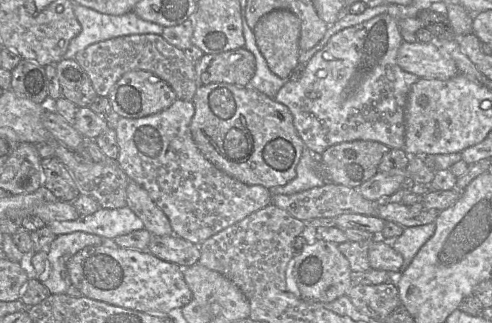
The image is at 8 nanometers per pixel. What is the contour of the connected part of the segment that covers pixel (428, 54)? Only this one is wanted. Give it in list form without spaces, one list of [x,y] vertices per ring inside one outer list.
[[[402,42],[397,53],[397,64],[419,78],[447,80],[459,72],[451,58],[433,42]]]

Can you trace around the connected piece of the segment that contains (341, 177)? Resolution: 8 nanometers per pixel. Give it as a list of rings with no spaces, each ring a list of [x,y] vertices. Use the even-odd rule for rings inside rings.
[[[370,140],[332,145],[321,154],[323,176],[328,182],[357,188],[378,172],[382,157],[390,149]]]

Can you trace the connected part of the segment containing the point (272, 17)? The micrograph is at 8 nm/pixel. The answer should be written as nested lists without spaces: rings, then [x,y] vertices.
[[[273,10],[253,29],[256,44],[271,72],[288,79],[299,63],[300,20],[289,10]]]

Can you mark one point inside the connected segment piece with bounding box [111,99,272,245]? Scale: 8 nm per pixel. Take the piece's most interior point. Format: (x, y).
(157, 151)

